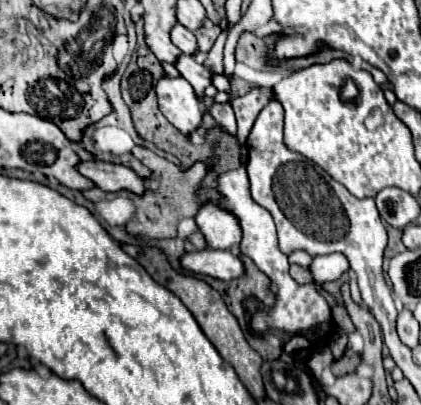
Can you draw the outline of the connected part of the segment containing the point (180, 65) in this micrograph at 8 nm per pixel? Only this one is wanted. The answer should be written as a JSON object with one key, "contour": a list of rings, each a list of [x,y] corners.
{"contour":[[[191,56],[179,58],[179,62],[177,62],[175,66],[177,66],[177,70],[183,74],[183,78],[195,88],[197,96],[203,96],[203,90],[211,84],[211,80],[213,80],[213,76],[215,76],[213,70],[209,70],[207,66],[195,62],[195,58],[191,58]]]}

